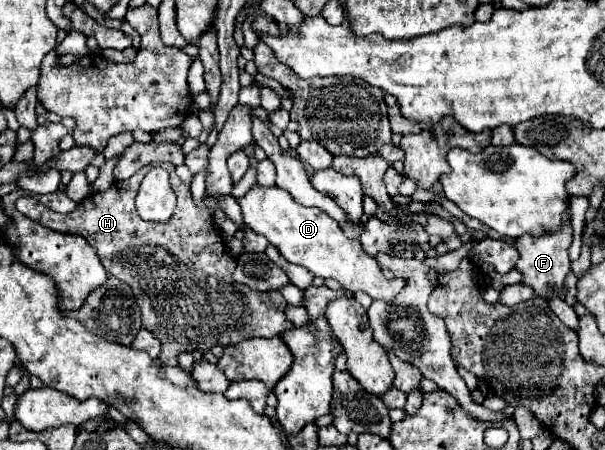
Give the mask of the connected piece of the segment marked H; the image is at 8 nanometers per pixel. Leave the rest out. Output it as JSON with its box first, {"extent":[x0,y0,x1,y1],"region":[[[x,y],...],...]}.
{"extent":[17,173,293,365],"region":[[[175,173],[169,177],[171,179],[171,187],[177,195],[177,209],[171,217],[171,221],[167,223],[147,223],[137,215],[135,209],[135,195],[137,195],[137,187],[141,183],[141,175],[133,175],[127,181],[115,181],[107,191],[99,193],[91,193],[89,197],[85,197],[75,211],[71,213],[57,213],[41,203],[37,203],[33,197],[21,197],[17,199],[17,209],[27,215],[29,219],[55,229],[55,231],[63,231],[63,233],[75,233],[87,239],[87,243],[97,251],[101,265],[105,267],[105,271],[121,281],[125,281],[131,289],[133,295],[137,299],[139,311],[141,311],[141,321],[143,327],[153,333],[163,349],[159,355],[159,361],[163,365],[179,365],[177,355],[181,351],[209,351],[213,345],[237,345],[245,339],[253,339],[253,337],[277,337],[281,333],[285,333],[287,329],[293,329],[293,323],[287,319],[285,309],[287,309],[287,301],[283,299],[283,295],[279,291],[271,291],[271,293],[255,293],[253,289],[247,289],[245,285],[239,285],[231,273],[235,269],[235,257],[227,253],[225,249],[225,241],[219,235],[219,229],[213,223],[213,213],[211,209],[203,213],[203,209],[199,209],[193,203],[189,185],[183,183]]]}

